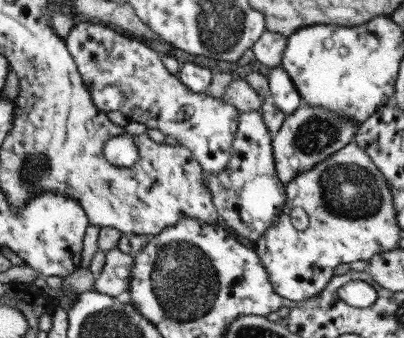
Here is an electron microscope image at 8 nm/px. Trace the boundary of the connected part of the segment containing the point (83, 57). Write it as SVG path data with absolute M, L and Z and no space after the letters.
M75 23L64 39L66 50L75 62L83 85L93 102L102 112L120 111L131 124L141 124L149 129L159 130L164 136L171 135L176 143L185 147L199 162L206 173L219 173L225 169L232 154L232 141L236 134L239 112L220 99L208 96L205 92L193 93L176 76L171 75L161 63L159 53L141 40L133 40L107 28L94 24Z

